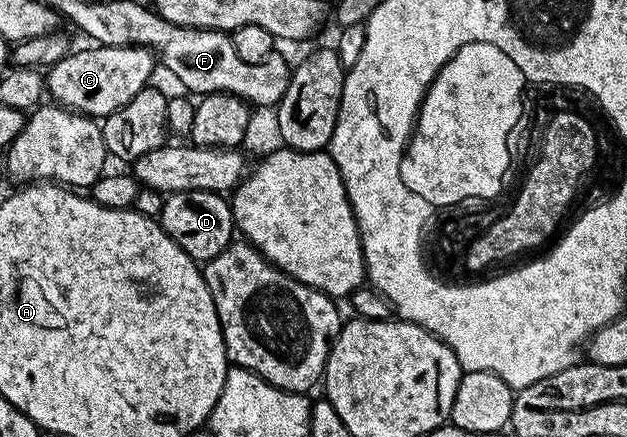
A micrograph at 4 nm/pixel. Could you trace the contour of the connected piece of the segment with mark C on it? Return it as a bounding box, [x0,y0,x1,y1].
[48,45,156,117]

